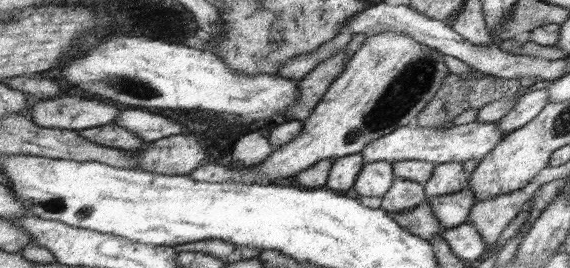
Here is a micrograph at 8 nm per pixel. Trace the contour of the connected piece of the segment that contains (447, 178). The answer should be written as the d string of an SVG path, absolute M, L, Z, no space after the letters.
M462 163L437 164L424 184L425 196L429 199L433 196L455 194L468 186L469 178L470 174L463 168Z

